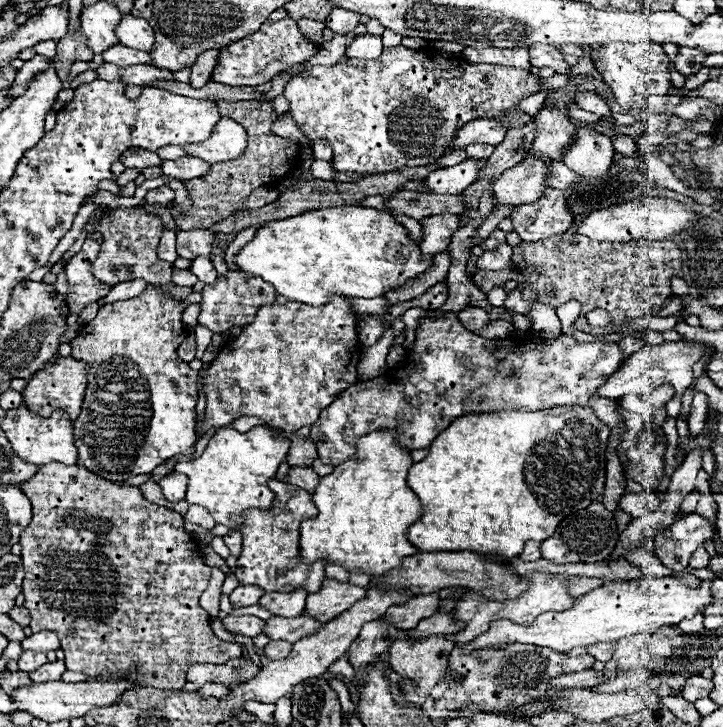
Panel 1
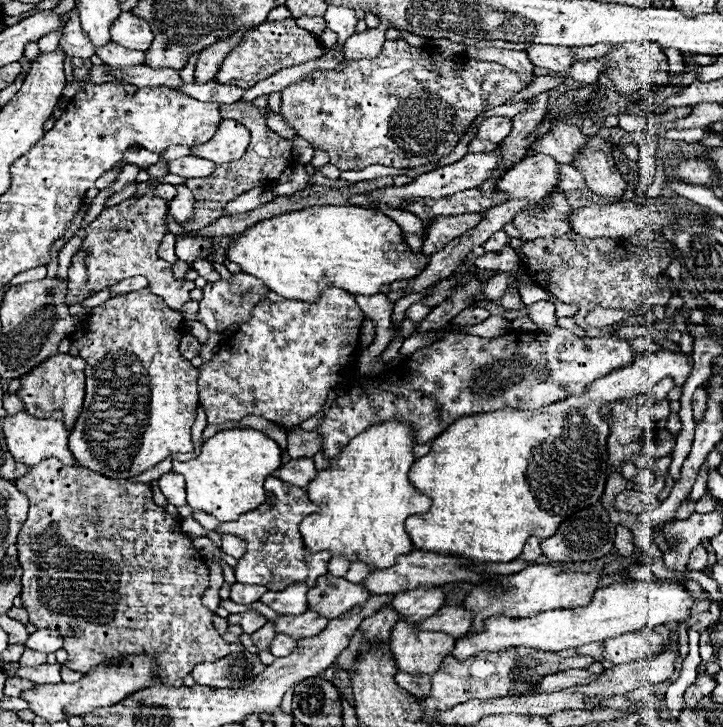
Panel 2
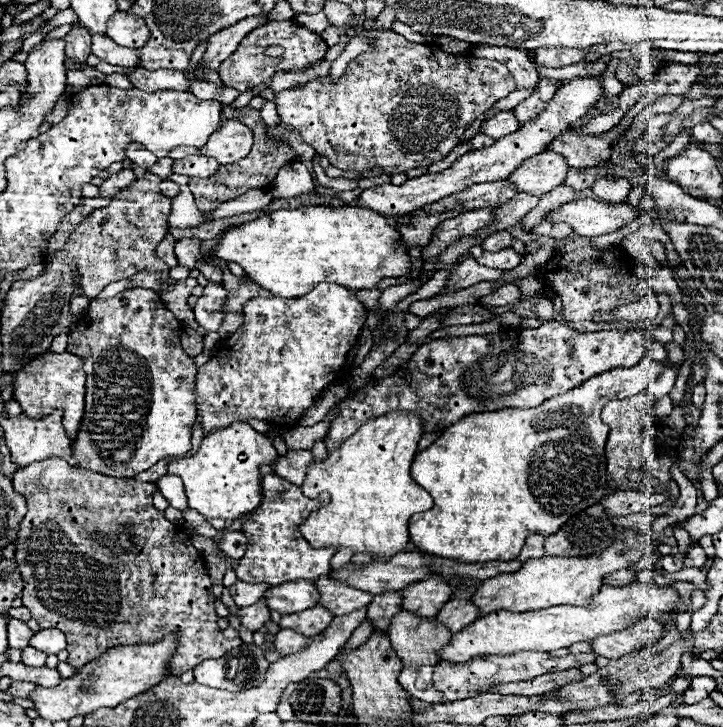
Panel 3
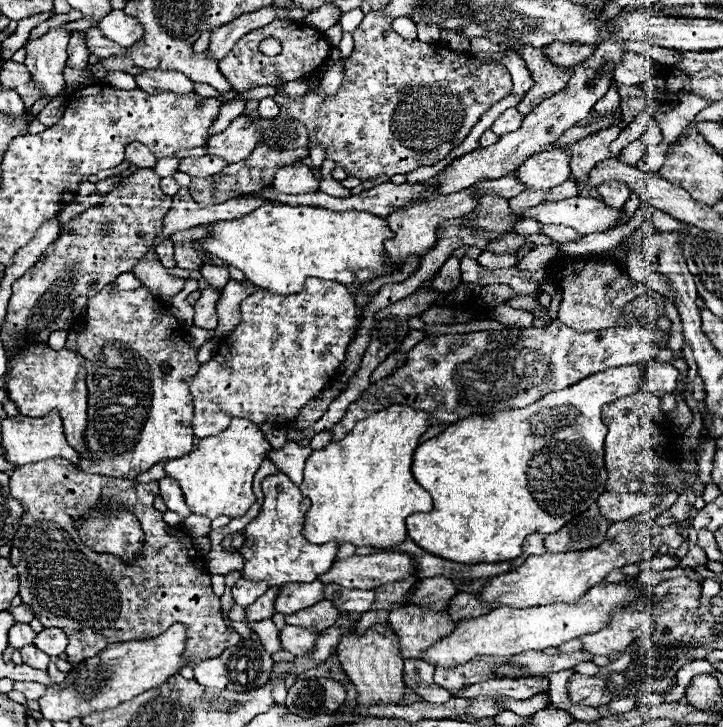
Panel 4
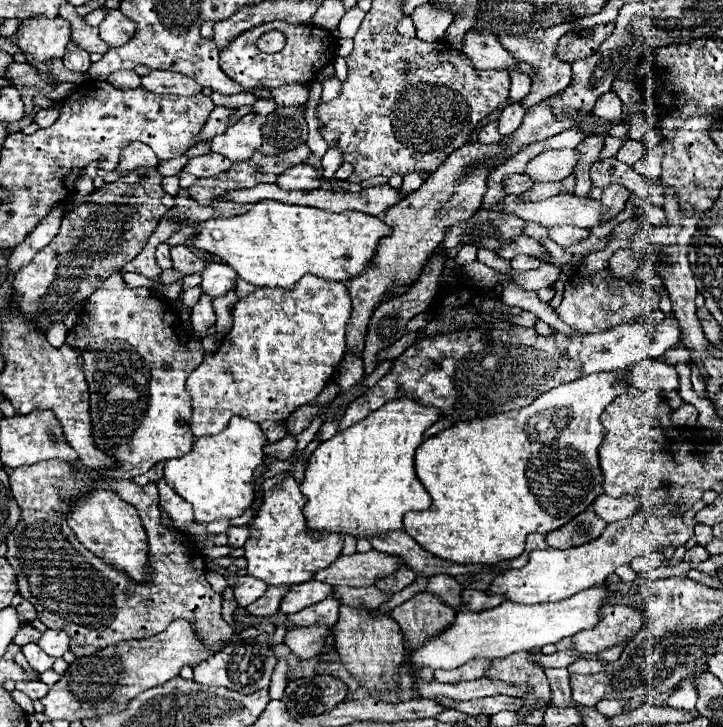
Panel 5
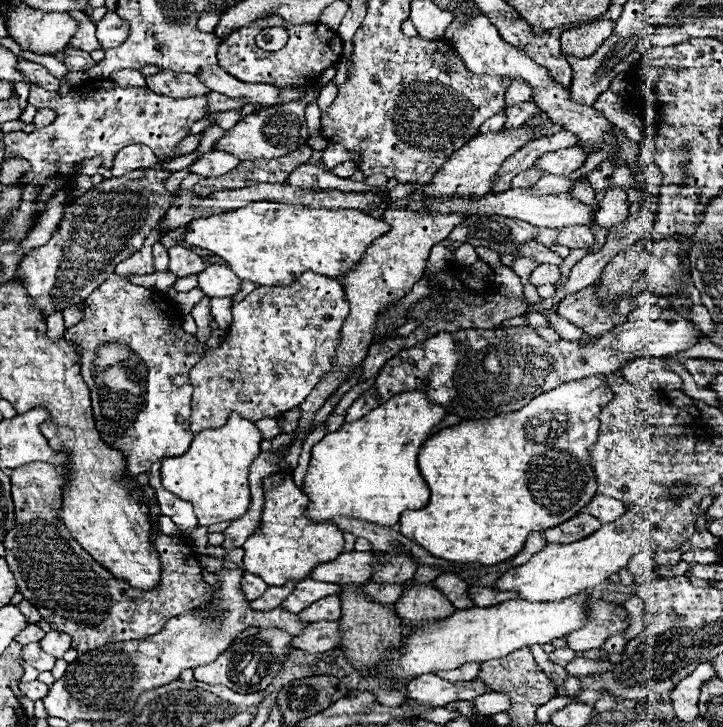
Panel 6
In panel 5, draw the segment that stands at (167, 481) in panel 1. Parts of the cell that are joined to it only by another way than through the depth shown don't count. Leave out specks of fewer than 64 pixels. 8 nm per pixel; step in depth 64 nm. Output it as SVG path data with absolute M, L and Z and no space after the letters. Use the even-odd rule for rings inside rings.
M162 478L156 480L156 486L160 492L160 506L172 518L174 528L180 528L180 530L188 528L194 522L194 514L192 514L190 504L186 504Z

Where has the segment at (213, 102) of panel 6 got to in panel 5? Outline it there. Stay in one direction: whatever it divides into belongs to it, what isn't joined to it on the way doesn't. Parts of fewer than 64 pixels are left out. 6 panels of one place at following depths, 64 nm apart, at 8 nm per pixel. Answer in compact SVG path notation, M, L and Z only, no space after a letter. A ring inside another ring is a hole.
M212 92L212 102L216 106L234 106L234 108L240 108L240 106L250 106L258 100L257 92L240 92L238 96L222 96L218 92Z

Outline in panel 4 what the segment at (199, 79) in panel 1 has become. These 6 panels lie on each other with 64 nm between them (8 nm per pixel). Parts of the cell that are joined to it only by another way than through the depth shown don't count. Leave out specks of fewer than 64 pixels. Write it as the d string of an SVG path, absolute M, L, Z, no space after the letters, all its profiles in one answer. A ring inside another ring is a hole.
M264 6L256 12L248 12L242 14L238 18L234 18L232 22L218 26L212 30L210 36L210 46L208 52L220 60L222 56L226 56L226 52L230 52L230 48L234 48L236 40L242 38L246 32L252 32L254 28L262 28L266 24L270 24L272 20L294 20L294 22L304 22L304 18L310 14L310 10L300 8L300 6L290 6L290 8L276 8L276 6Z

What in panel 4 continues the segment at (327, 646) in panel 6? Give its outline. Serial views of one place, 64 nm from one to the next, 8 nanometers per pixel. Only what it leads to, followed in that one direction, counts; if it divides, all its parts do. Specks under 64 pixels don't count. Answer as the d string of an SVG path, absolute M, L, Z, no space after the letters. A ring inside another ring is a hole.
M284 626L280 632L280 642L286 652L292 652L294 656L308 656L314 650L314 642L320 636L320 632L298 628L298 626Z

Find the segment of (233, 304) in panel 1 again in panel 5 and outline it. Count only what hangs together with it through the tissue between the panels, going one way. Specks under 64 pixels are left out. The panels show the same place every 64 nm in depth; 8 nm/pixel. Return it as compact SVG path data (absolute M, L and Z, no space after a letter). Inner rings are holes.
M202 294L198 304L192 308L192 326L198 332L198 338L206 338L208 328L214 326L214 322L216 322L216 316L212 310L212 296Z

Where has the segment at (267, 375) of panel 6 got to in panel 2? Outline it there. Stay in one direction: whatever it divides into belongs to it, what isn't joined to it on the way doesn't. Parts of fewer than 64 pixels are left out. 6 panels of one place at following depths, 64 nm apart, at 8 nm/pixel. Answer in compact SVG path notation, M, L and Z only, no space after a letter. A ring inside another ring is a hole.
M336 286L324 288L314 304L300 300L260 300L254 304L250 320L244 322L234 336L222 340L214 358L198 368L200 404L206 412L208 424L226 424L238 422L246 416L260 416L290 430L312 418L326 402L328 392L344 382L342 374L352 362L350 356L358 348L358 334L364 318L366 316L354 302L354 296Z

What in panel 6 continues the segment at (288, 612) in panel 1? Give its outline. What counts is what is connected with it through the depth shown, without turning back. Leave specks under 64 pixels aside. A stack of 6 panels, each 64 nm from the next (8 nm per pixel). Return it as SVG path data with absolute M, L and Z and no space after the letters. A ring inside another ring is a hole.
M302 580L296 584L296 590L292 596L288 596L282 606L290 612L302 612L304 608L308 608L310 604L314 604L320 598L326 598L330 594L340 594L342 586L338 584L326 584L326 582L318 582L318 580Z

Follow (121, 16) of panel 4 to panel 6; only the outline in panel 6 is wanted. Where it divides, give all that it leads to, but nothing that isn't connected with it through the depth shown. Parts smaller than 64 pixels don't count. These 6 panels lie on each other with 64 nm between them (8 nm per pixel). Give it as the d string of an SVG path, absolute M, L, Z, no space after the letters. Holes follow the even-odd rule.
M106 12L106 16L96 22L96 36L104 50L116 48L126 40L128 24L124 24L124 20L116 12Z

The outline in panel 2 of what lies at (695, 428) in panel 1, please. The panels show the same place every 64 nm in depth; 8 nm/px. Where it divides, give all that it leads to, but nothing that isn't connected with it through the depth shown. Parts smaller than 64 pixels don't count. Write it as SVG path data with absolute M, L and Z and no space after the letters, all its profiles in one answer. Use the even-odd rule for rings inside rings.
M698 388L698 390L694 392L692 406L694 406L694 420L698 422L698 420L702 418L702 412L706 410L706 390L704 390L704 388Z

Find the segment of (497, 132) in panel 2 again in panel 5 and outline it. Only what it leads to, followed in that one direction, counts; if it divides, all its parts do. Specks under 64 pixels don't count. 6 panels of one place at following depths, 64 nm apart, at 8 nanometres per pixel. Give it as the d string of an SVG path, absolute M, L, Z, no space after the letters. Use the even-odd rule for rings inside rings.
M510 104L510 106L506 106L504 112L502 112L502 116L500 116L498 132L500 132L502 136L510 136L510 134L522 124L526 112L528 112L528 110L522 108L522 104Z

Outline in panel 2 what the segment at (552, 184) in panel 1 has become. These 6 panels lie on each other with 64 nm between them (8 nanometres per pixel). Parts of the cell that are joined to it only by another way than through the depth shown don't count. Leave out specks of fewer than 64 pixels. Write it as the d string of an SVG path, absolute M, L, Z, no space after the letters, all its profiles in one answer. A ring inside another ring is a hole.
M562 164L560 166L560 180L558 180L558 188L560 190L580 190L580 188L586 188L586 180L584 180L584 174L578 172L576 168L572 168L570 164Z

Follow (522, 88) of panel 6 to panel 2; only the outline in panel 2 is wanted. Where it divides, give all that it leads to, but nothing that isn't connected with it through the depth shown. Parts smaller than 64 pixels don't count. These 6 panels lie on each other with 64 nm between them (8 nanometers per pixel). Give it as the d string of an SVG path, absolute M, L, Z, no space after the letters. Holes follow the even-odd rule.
M468 46L466 56L474 58L474 60L482 60L482 62L498 62L498 64L510 68L512 72L516 72L518 76L522 76L528 84L532 84L536 78L534 64L530 64L528 52L524 52L524 50L504 50L504 48L494 48L494 46L486 46L486 48Z

